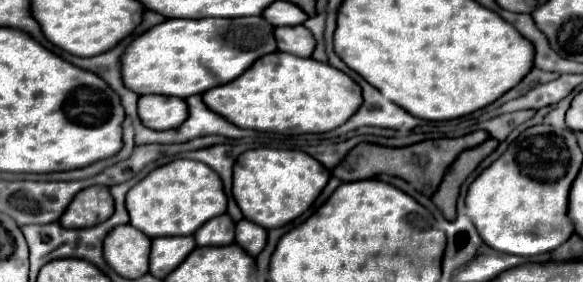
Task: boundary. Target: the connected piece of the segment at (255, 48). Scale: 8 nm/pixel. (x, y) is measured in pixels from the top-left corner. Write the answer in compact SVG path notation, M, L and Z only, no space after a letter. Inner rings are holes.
M260 16L250 18L200 18L200 20L164 20L154 28L146 30L144 34L136 36L122 54L122 80L124 86L134 90L136 94L162 94L162 96L176 96L188 98L192 94L202 94L210 88L222 86L238 78L244 70L248 70L260 56L270 54L276 50L274 42L274 26L268 24Z

